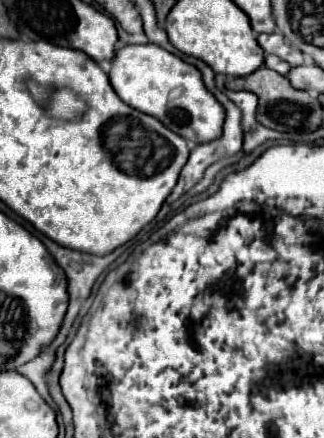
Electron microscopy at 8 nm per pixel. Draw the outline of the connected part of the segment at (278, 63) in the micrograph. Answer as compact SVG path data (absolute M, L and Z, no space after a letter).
M268 55L266 57L266 63L264 63L266 67L270 67L272 71L276 71L276 73L280 73L280 75L284 75L284 77L288 77L288 71L292 69L288 63L284 63L280 57L276 57L276 55Z

